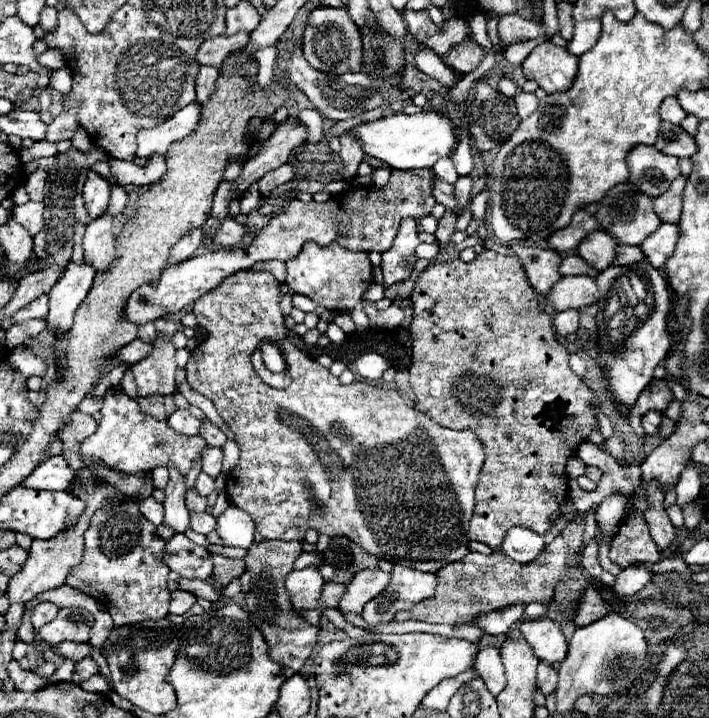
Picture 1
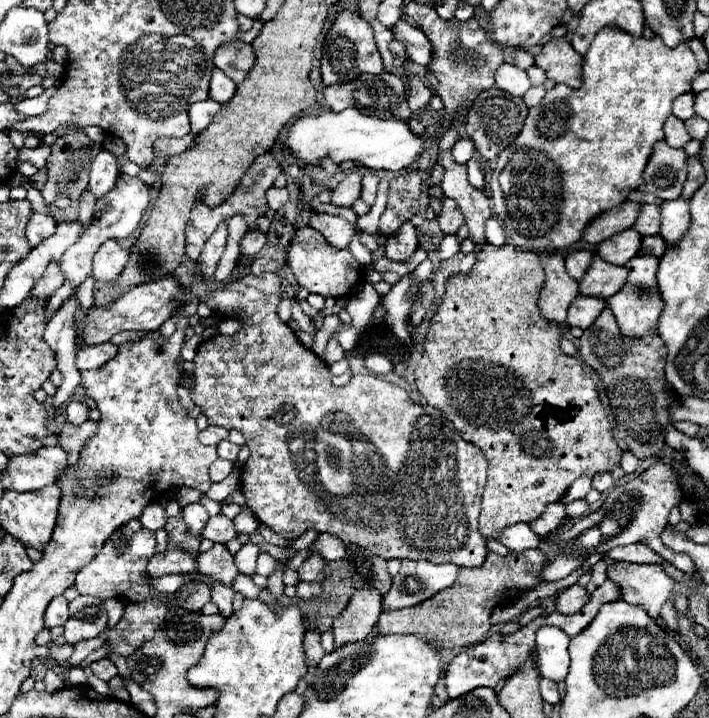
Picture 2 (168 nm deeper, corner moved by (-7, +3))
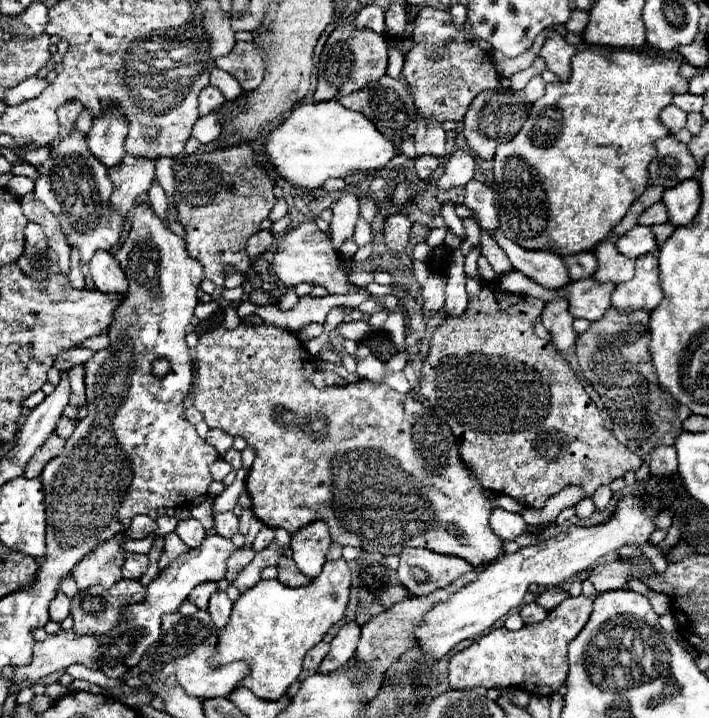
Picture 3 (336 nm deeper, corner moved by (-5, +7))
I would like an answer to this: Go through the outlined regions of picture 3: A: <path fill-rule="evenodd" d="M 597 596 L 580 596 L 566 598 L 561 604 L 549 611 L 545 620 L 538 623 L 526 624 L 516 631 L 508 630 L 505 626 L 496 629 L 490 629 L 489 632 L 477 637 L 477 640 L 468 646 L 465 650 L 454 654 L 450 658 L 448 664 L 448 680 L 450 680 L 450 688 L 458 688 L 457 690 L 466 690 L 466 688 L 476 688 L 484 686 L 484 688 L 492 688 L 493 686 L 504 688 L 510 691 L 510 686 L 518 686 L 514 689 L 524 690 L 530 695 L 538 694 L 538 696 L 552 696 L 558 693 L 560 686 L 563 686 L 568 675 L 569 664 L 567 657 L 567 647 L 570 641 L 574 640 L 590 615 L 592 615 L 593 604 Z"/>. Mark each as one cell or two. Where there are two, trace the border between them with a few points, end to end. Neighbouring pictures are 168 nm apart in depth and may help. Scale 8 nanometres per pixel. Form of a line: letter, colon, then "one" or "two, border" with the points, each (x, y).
A: one

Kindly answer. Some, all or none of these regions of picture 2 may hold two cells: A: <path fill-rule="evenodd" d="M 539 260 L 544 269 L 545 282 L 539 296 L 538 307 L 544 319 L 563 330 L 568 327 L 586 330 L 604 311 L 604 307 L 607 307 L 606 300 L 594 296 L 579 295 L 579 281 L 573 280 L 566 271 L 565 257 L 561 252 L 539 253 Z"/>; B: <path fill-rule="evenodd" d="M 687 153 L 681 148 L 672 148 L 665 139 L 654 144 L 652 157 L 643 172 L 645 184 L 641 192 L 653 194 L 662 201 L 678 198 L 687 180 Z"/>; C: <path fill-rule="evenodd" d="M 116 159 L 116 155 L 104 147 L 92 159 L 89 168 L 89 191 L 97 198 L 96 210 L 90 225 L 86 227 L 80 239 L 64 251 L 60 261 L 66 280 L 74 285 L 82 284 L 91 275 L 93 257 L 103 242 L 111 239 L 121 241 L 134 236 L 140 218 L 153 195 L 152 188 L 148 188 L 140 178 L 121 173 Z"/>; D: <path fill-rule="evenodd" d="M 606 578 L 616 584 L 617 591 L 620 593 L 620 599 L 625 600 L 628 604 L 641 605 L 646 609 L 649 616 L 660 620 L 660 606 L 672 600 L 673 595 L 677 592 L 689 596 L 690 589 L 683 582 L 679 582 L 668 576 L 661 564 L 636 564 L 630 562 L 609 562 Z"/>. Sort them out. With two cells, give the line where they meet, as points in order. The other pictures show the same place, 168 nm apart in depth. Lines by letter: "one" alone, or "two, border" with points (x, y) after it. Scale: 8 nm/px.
A: two, border (578, 294), (569, 304), (566, 311), (566, 320), (569, 326)
B: one
C: two, border (120, 172), (113, 186), (97, 198)
D: one

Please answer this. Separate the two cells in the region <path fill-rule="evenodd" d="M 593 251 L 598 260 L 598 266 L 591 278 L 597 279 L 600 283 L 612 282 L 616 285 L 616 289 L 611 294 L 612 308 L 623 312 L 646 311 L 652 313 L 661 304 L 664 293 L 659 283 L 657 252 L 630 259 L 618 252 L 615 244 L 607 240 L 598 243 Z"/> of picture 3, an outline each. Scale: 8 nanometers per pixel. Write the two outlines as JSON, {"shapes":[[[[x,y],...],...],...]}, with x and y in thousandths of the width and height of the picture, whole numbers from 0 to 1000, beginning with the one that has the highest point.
{"shapes":[[[[850,336],[836,345],[843,362],[841,379],[834,387],[846,394],[877,396],[890,390],[896,382],[896,361],[889,361],[872,351],[866,338]]],[[[917,351],[896,359],[896,382],[886,393],[869,397],[862,409],[862,428],[879,435],[920,436],[934,416],[927,351]]]]}

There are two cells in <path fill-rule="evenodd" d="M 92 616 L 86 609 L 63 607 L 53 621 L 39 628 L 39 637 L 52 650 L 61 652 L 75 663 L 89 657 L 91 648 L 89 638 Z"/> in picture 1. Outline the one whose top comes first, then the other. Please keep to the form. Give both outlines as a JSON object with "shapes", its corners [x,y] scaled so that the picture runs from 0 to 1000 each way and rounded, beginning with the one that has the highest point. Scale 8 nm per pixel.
{"shapes":[[[[94,844],[83,848],[78,862],[52,879],[55,887],[69,898],[90,893],[114,896],[126,893],[128,870],[126,851]]],[[[90,893],[82,897],[72,897],[69,903],[86,908],[94,918],[103,918],[107,923],[128,912],[130,900],[126,894],[106,896],[104,893]]]]}

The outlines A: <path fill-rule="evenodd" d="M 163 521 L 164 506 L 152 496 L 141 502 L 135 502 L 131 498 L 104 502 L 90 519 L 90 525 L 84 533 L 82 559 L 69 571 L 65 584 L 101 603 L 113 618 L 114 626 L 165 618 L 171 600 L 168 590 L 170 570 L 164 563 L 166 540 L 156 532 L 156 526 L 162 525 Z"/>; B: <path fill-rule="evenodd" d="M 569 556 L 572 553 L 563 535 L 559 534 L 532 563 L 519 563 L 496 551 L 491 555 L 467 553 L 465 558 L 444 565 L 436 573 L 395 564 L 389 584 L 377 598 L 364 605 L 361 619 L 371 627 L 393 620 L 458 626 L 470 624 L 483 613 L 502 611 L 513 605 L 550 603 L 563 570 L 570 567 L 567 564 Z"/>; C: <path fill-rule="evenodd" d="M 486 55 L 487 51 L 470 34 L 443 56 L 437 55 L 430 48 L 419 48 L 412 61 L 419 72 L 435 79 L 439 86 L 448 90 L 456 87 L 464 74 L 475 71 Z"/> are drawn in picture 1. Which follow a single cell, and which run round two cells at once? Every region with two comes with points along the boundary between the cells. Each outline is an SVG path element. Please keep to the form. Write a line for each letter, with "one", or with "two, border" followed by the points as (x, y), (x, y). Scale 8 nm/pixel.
A: two, border (138, 502), (140, 512), (156, 525)
B: two, border (434, 573), (437, 581), (432, 595), (415, 606), (400, 610), (394, 616), (395, 619)
C: two, border (439, 57), (453, 69), (463, 74)

